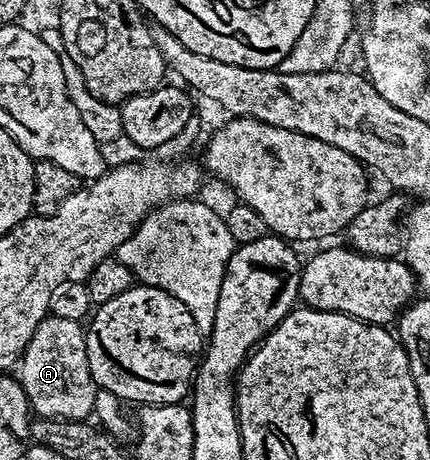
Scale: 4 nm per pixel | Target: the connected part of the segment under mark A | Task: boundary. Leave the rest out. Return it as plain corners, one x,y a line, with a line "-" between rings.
47,314
40,325
36,325
36,333
32,333
28,341
16,367
16,378
30,398
30,410
35,416
80,423
94,415
98,387
88,369
86,333
79,321

